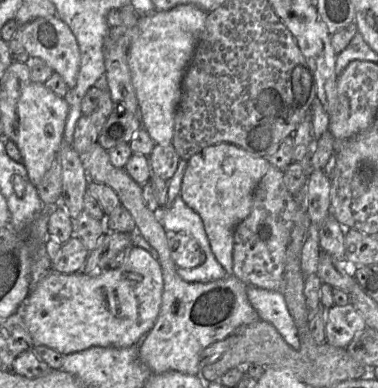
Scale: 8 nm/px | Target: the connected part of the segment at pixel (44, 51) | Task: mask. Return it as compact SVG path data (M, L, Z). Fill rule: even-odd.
M57 16L37 18L20 25L24 33L24 48L32 59L40 59L59 74L69 89L74 88L80 69L80 51L70 28Z

